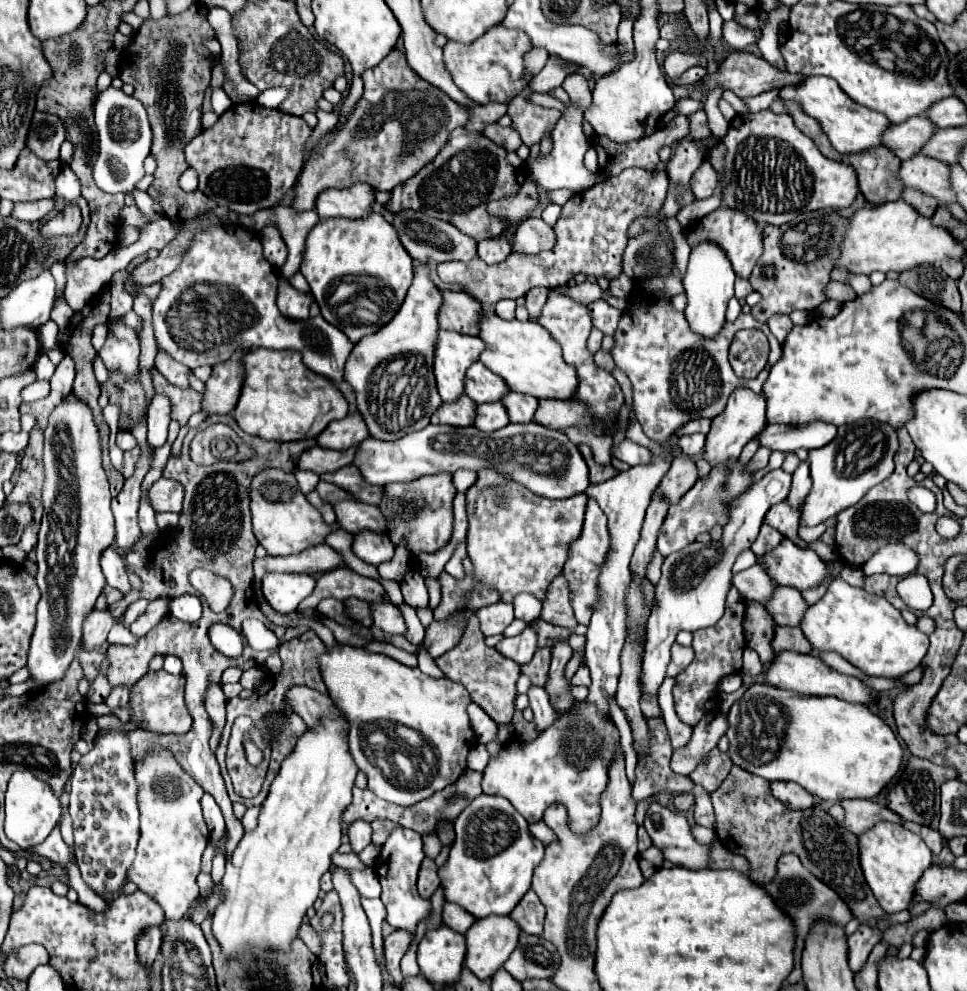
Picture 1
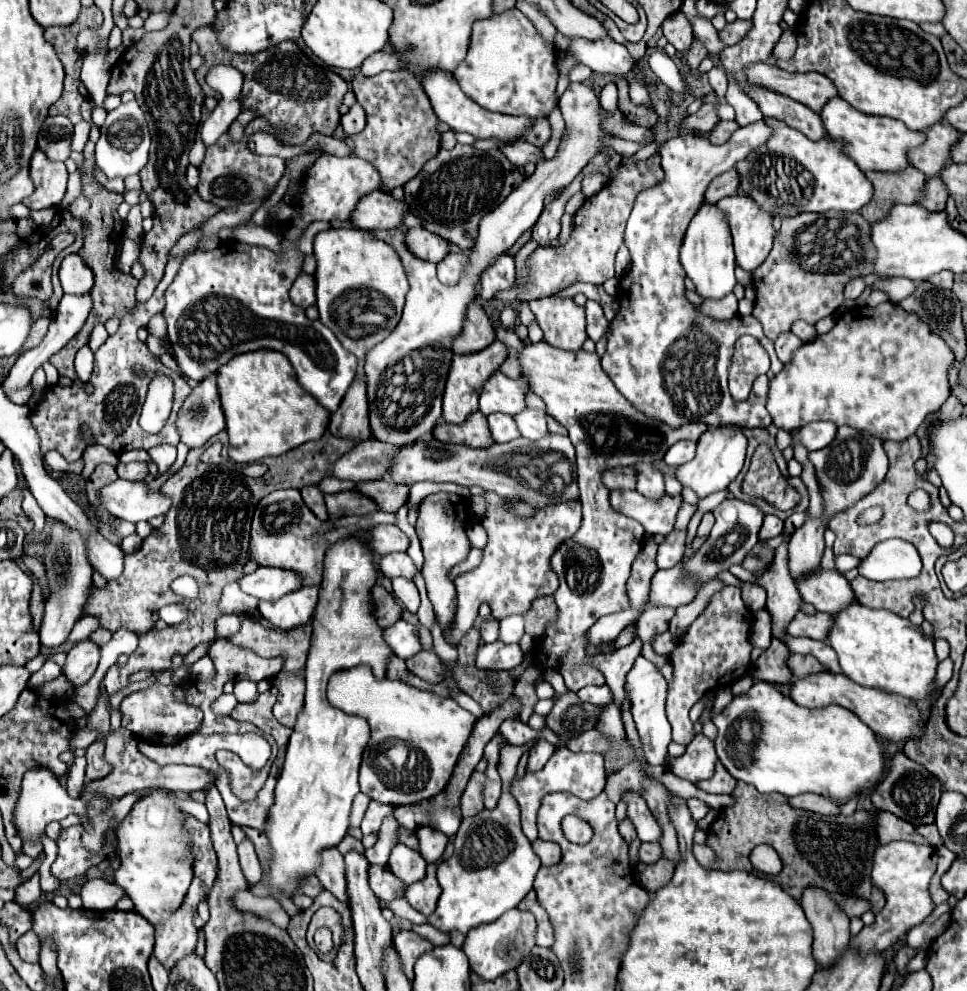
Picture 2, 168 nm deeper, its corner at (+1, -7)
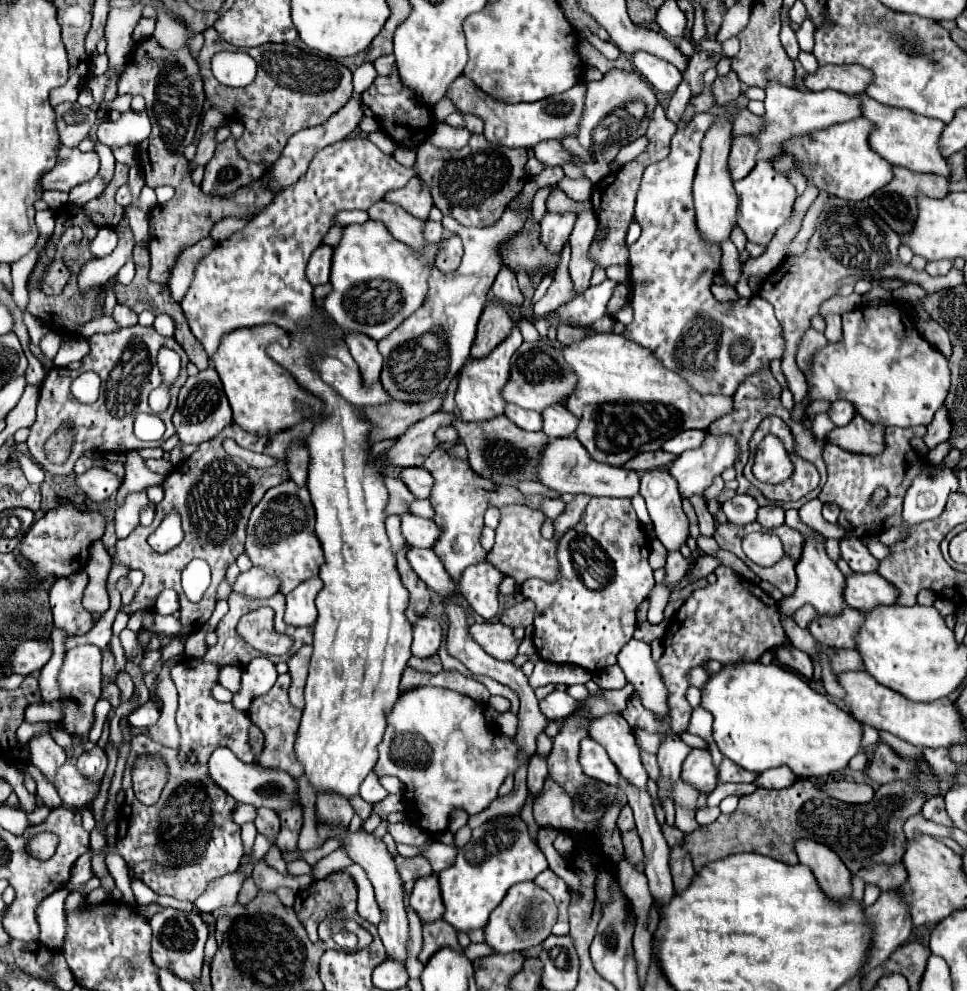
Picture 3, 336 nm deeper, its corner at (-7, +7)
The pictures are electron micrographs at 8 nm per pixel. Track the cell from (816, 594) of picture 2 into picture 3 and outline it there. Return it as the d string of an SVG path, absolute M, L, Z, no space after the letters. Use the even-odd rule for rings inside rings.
M855 573L847 577L845 587L845 603L859 611L873 611L879 605L893 605L897 603L897 589L889 585L879 573Z

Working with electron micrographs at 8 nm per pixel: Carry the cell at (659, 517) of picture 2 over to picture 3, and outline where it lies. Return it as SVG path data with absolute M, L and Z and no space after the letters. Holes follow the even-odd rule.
M577 437L553 439L549 449L541 453L541 471L539 483L547 485L557 493L587 493L587 495L607 495L607 497L633 497L639 493L639 475L625 467L605 465L591 459L587 449L579 443Z

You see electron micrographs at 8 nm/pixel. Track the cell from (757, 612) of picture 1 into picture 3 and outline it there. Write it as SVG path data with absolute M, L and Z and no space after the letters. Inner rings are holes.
M781 647L775 651L775 657L781 665L785 667L791 667L793 671L797 671L799 675L803 675L805 679L811 679L813 677L813 661L807 653L801 653L799 649L793 649L793 647Z

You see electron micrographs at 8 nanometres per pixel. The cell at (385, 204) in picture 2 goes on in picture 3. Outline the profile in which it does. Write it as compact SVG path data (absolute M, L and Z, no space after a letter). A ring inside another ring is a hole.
M413 177L405 187L397 189L393 193L387 193L385 199L401 205L413 217L423 219L423 221L429 217L429 211L433 209L433 199L431 199L429 187L419 177Z

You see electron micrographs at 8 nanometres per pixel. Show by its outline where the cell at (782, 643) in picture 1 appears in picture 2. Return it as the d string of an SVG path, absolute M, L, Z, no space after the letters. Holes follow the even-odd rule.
M789 655L787 665L795 677L805 677L809 673L819 673L825 669L813 655Z

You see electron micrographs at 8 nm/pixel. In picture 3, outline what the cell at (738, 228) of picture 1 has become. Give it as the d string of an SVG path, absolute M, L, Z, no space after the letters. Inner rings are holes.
M771 159L759 161L749 177L743 177L741 181L735 181L735 191L739 195L739 213L737 213L737 225L743 229L749 241L759 245L769 245L775 237L777 229L785 225L791 219L793 205L797 199L797 191L791 185L789 177L773 167Z

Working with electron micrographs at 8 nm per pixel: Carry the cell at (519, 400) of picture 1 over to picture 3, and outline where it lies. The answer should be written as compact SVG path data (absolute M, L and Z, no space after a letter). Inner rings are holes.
M551 405L551 409L545 409L543 413L543 433L551 439L575 435L577 425L579 419L563 405Z

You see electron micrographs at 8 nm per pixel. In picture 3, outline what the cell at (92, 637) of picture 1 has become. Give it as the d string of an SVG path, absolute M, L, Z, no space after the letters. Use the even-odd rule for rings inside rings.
M79 645L67 651L63 667L57 675L61 689L61 723L71 737L87 737L95 723L95 703L101 697L101 649L95 645Z

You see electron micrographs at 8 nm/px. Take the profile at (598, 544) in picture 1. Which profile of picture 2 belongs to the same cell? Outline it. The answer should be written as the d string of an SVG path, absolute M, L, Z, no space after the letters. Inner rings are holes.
M541 339L537 343L523 343L517 361L531 391L545 401L547 413L567 427L569 439L577 451L577 483L581 491L579 501L583 505L583 523L551 559L551 567L559 575L559 589L553 593L559 619L549 625L545 635L537 641L535 661L541 663L541 669L559 671L565 685L571 691L579 691L585 685L605 685L605 677L599 671L593 671L593 667L577 667L577 663L587 655L587 641L583 635L599 617L629 607L626 582L631 563L641 549L641 539L645 537L645 529L639 521L633 521L611 507L610 491L601 483L601 471L603 467L657 463L675 441L697 441L707 427L703 423L689 423L681 429L669 429L663 423L637 413L635 407L617 391L613 381L607 379L597 353L587 353L583 349L569 353L551 347Z

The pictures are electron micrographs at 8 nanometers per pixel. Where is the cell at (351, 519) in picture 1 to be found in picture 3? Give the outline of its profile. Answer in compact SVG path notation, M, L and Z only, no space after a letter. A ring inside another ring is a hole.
M401 515L401 531L411 547L421 549L431 549L441 533L433 519L423 519L417 515Z

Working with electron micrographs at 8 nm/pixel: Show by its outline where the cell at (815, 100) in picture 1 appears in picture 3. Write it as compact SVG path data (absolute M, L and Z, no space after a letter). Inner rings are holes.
M859 95L859 97L863 101L861 103L863 117L867 117L869 121L875 123L875 129L869 137L869 143L875 153L879 153L883 159L887 159L889 163L893 163L897 167L905 167L905 169L911 169L917 173L935 173L935 175L949 177L951 167L939 151L939 137L941 137L941 131L945 129L943 121L923 117L923 115L917 115L907 109L887 107L883 103L877 103L875 99L869 99L869 95Z

